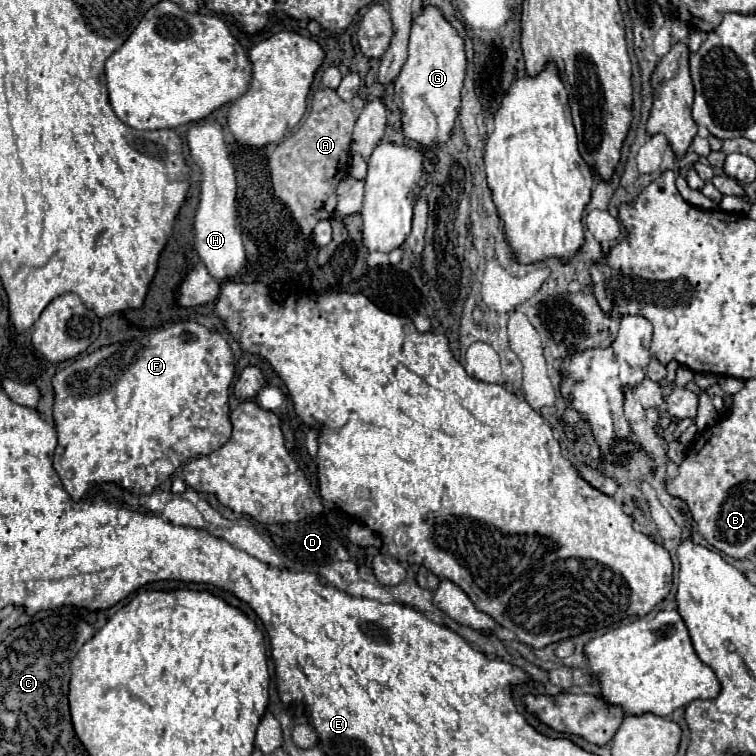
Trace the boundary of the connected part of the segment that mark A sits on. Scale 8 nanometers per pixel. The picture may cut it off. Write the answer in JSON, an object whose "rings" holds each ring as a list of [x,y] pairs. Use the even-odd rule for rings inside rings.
{"rings":[[[331,88],[317,90],[313,94],[311,112],[307,120],[295,134],[279,142],[269,158],[273,192],[287,206],[289,214],[299,224],[307,240],[313,238],[313,228],[321,220],[319,210],[325,206],[327,198],[335,194],[337,184],[345,176],[349,176],[351,132],[363,108],[365,100],[361,96],[355,96],[351,102],[345,102]]]}

